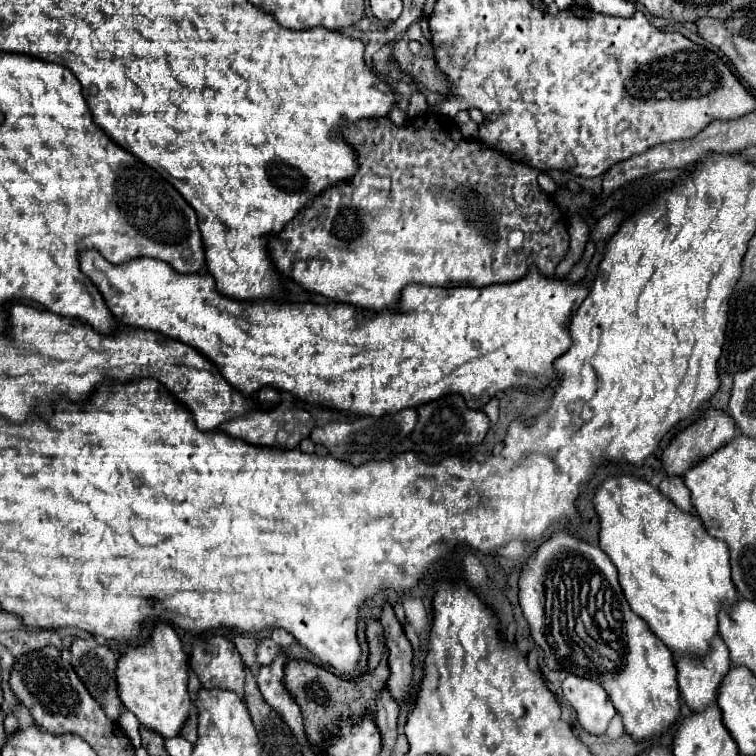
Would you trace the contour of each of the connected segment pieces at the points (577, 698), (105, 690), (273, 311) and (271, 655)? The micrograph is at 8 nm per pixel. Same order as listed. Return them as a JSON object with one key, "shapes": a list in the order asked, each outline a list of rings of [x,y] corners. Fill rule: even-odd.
{"shapes":[[[[569,675],[563,681],[563,695],[577,711],[579,723],[591,735],[603,735],[615,715],[609,695],[595,681]]],[[[75,637],[71,645],[75,673],[83,679],[89,693],[105,709],[107,717],[117,723],[123,711],[117,687],[117,657],[95,637]]],[[[87,251],[81,255],[81,271],[99,287],[99,291],[105,297],[107,307],[111,313],[117,317],[119,323],[131,325],[131,327],[141,327],[141,329],[151,329],[159,331],[163,335],[169,335],[173,339],[179,339],[183,343],[189,343],[197,351],[201,351],[207,359],[211,359],[221,375],[233,385],[243,391],[243,395],[251,395],[257,389],[269,385],[279,391],[291,391],[295,397],[309,401],[309,403],[319,403],[337,411],[347,411],[355,415],[385,415],[385,413],[395,413],[405,407],[417,407],[423,403],[429,403],[431,399],[439,399],[447,393],[459,393],[467,399],[467,405],[471,409],[481,409],[493,395],[497,395],[503,389],[509,387],[529,387],[529,389],[543,389],[549,383],[555,381],[555,371],[553,371],[553,361],[563,355],[569,347],[569,321],[573,315],[573,307],[579,307],[579,299],[583,301],[587,297],[587,287],[583,285],[569,285],[565,281],[557,279],[547,279],[541,277],[537,271],[531,271],[531,275],[525,275],[521,283],[509,283],[509,285],[499,285],[499,287],[409,287],[407,293],[403,293],[403,303],[399,303],[397,313],[393,311],[383,311],[383,313],[365,313],[361,315],[357,307],[351,305],[313,305],[313,303],[235,303],[233,299],[227,299],[225,295],[219,295],[215,289],[215,281],[211,275],[183,275],[177,273],[169,263],[151,259],[151,257],[137,257],[131,259],[123,265],[113,265],[107,259],[103,259],[95,251]]],[[[269,637],[267,639],[261,639],[259,641],[259,647],[257,647],[257,661],[261,663],[261,665],[271,665],[271,661],[281,653],[283,649],[275,643],[275,641],[271,641]]]]}

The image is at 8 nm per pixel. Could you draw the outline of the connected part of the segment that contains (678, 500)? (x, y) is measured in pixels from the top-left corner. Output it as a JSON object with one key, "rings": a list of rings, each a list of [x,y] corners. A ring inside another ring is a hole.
{"rings":[[[665,477],[659,485],[659,491],[671,499],[671,503],[675,503],[675,507],[679,507],[681,511],[693,515],[695,507],[691,503],[691,491],[685,487],[681,477]]]}

